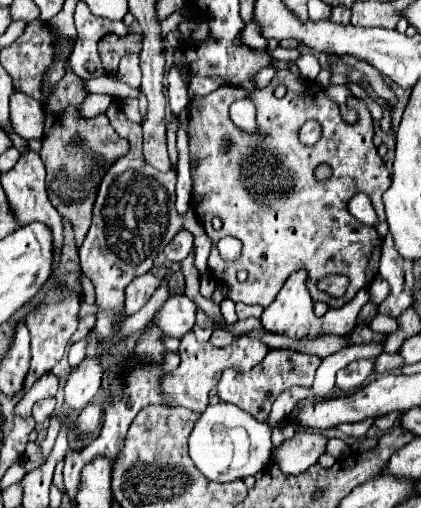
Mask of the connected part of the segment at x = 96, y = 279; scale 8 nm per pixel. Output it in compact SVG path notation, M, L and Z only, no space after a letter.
M113 98L105 114L115 132L129 142L129 152L117 158L115 164L111 164L111 168L103 176L93 204L93 224L79 250L81 270L91 278L95 286L95 306L97 306L95 332L99 340L105 344L111 342L111 336L117 332L115 328L119 326L119 322L125 320L123 314L127 284L139 274L145 274L153 268L155 258L175 238L177 232L187 230L193 234L195 268L199 270L201 276L207 276L207 258L213 246L213 240L205 234L195 214L183 216L175 210L175 182L177 182L175 172L163 174L143 160L141 126L125 118L121 102L123 102L121 98Z

